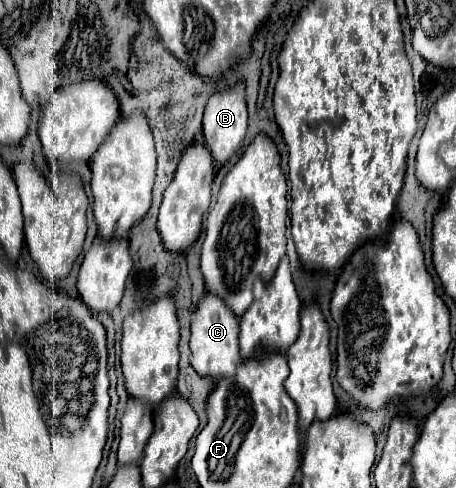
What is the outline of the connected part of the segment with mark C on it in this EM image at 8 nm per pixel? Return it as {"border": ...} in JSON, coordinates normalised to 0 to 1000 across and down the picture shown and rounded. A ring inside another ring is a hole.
{"border":[[[458,596],[450,600],[428,637],[414,711],[419,711],[419,752],[441,773],[463,773],[480,781],[489,773],[515,768],[520,752],[533,744],[533,732],[524,723],[524,650],[511,645],[511,637],[502,637],[493,621],[485,621],[485,613],[476,613],[476,605]]]}

